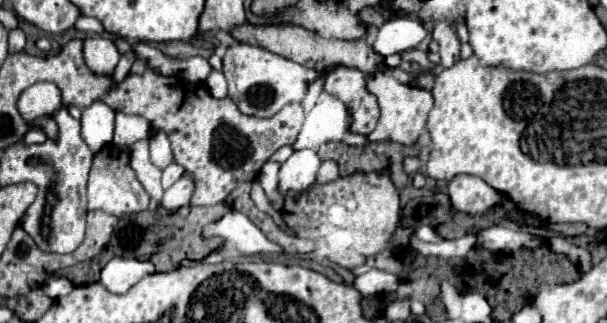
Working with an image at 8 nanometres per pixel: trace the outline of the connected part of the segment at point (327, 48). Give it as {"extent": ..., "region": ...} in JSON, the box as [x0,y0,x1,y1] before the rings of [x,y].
{"extent":[231,24,383,74],"region":[[[239,24],[231,30],[231,36],[239,42],[247,42],[247,44],[257,44],[261,48],[267,48],[275,54],[281,54],[297,64],[303,64],[303,66],[309,66],[309,68],[315,68],[315,70],[325,70],[329,64],[343,64],[343,66],[351,66],[351,68],[359,68],[363,70],[365,74],[373,74],[373,72],[379,72],[383,70],[381,62],[383,58],[377,56],[377,54],[371,54],[371,44],[369,44],[369,34],[365,38],[359,38],[359,40],[349,40],[349,42],[343,42],[343,40],[327,40],[327,38],[321,38],[319,34],[311,32],[311,30],[305,30],[305,28],[299,28],[299,26],[291,26],[291,24],[267,24],[267,26],[255,26],[255,24]]]}

